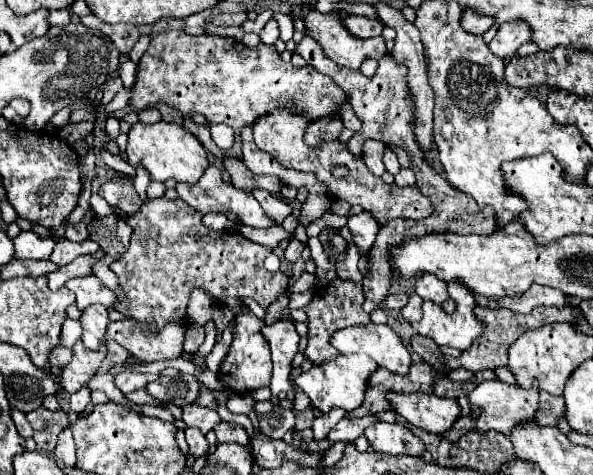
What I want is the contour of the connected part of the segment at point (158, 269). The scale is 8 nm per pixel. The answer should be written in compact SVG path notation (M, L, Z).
M147 199L141 209L125 219L133 227L131 235L131 245L127 251L119 255L111 263L111 269L119 277L119 287L125 293L125 301L117 299L113 303L113 309L119 311L123 317L133 319L135 323L145 323L153 327L155 331L161 331L161 327L169 323L185 323L187 319L187 305L189 305L189 295L193 289L203 289L207 295L211 295L219 305L225 305L229 297L237 299L253 299L257 301L263 309L269 309L271 303L283 297L283 293L289 289L291 277L283 271L269 273L263 267L263 259L273 251L273 247L265 247L259 243L253 243L239 235L237 231L213 231L207 229L201 223L201 213L193 211L183 199Z

